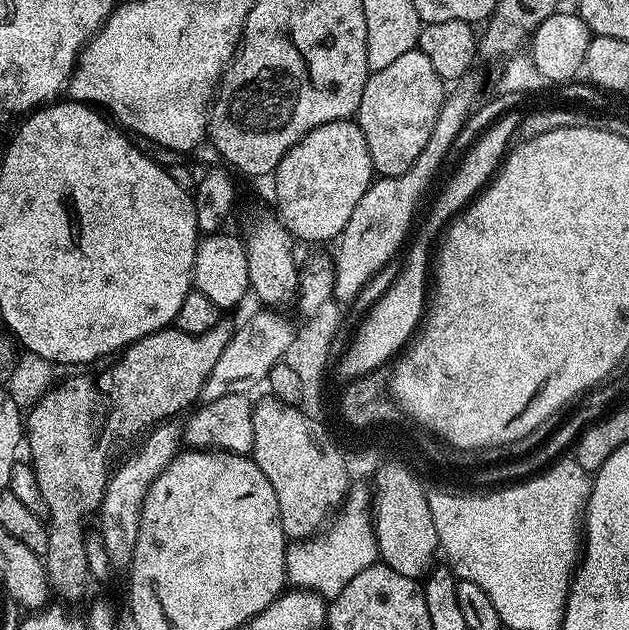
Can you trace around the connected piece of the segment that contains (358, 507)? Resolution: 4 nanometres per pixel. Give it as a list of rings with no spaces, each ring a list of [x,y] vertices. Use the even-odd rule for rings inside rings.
[[[355,492],[345,499],[327,531],[287,545],[284,575],[289,585],[307,588],[319,592],[325,598],[331,598],[344,589],[344,584],[350,582],[354,574],[362,574],[366,566],[377,563],[376,531],[372,529],[370,519],[370,500],[367,495]]]

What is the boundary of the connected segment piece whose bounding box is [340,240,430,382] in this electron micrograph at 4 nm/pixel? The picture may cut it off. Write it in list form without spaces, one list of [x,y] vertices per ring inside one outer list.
[[[420,240],[420,244],[416,244],[416,256],[412,256],[412,268],[408,268],[408,272],[397,271],[393,275],[392,285],[377,298],[376,305],[365,314],[364,321],[361,322],[360,329],[356,332],[356,341],[345,350],[344,357],[340,360],[340,372],[345,376],[345,381],[356,380],[360,376],[368,375],[372,371],[378,371],[385,367],[389,363],[387,360],[391,361],[393,358],[399,357],[407,349],[413,337],[417,335],[426,315],[424,287],[427,284],[429,287],[430,284],[430,270],[420,268],[420,264],[424,264],[424,240]]]

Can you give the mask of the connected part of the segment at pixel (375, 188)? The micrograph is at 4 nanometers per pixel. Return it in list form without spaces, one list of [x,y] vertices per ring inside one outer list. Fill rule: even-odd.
[[[436,144],[422,146],[422,154],[414,158],[410,170],[400,176],[382,176],[373,179],[372,185],[362,194],[358,206],[354,206],[354,214],[350,214],[350,222],[342,230],[342,234],[334,241],[336,253],[332,260],[336,270],[332,275],[332,295],[341,305],[347,306],[392,259],[405,247],[410,233],[413,231],[412,219],[416,216],[416,207],[428,188],[428,183],[436,176],[436,171],[443,169],[447,152],[444,144],[436,148]]]

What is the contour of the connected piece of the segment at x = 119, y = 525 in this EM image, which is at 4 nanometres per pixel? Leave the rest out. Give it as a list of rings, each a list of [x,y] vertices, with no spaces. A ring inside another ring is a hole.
[[[161,422],[155,425],[140,442],[136,453],[126,457],[121,462],[120,469],[117,472],[115,469],[109,475],[108,485],[98,513],[100,537],[102,542],[106,542],[106,550],[110,554],[113,565],[116,566],[120,566],[120,564],[128,566],[132,563],[134,546],[138,542],[140,511],[146,502],[146,494],[150,490],[154,478],[158,478],[158,474],[162,474],[162,470],[166,470],[166,466],[170,466],[174,457],[180,455],[182,451],[181,425],[176,422]]]

